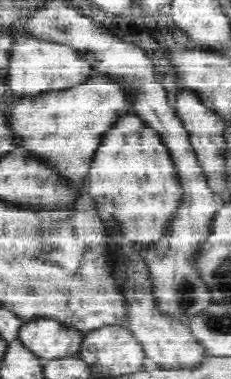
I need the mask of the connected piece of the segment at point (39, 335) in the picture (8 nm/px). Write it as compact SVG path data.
M53 318L26 321L20 331L22 343L44 360L66 357L80 351L86 333Z

